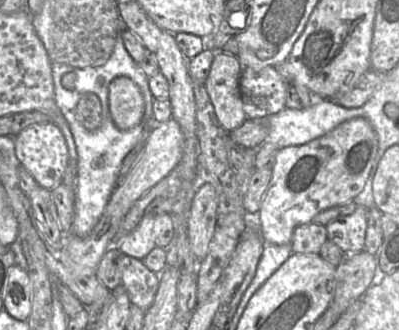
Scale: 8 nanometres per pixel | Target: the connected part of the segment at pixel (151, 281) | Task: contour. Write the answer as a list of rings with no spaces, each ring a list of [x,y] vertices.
[[[121,254],[117,261],[121,272],[121,291],[132,305],[144,311],[152,305],[159,285],[159,275],[150,271],[142,260]]]

